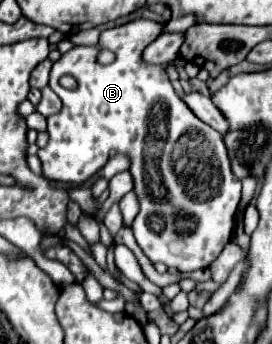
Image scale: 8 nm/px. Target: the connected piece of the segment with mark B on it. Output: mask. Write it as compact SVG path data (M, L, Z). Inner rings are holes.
M136 18L136 20L130 20L122 26L116 26L116 28L108 28L100 34L100 40L96 46L74 46L72 50L68 50L66 54L60 56L58 62L54 62L52 66L52 72L50 72L50 88L60 96L62 100L62 110L60 114L56 116L50 116L48 118L48 134L50 134L50 142L46 148L38 150L40 154L40 160L44 164L44 176L48 176L50 180L64 180L64 182L84 182L88 180L90 174L98 172L104 164L106 164L106 158L110 152L116 152L116 154L124 154L130 158L130 172L132 172L132 178L134 178L134 192L138 196L138 204L140 204L140 212L138 216L134 218L132 222L132 230L134 230L134 238L138 242L138 246L144 250L144 254L150 258L150 262L162 262L166 264L168 268L178 268L180 272L190 272L190 270L198 270L198 268L208 268L216 258L218 254L224 250L224 246L232 240L232 232L234 232L234 214L238 210L238 204L240 204L240 194L242 194L242 186L240 186L240 180L236 180L232 176L232 170L230 170L230 164L228 164L228 156L224 152L224 142L222 142L222 134L216 132L214 128L210 128L208 124L204 124L202 120L198 120L192 110L180 100L180 96L174 92L166 72L164 72L164 66L148 66L140 60L140 54L142 50L146 48L148 42L156 40L160 34L160 24L158 22L152 22L152 20L144 20L144 18ZM100 50L110 50L116 54L116 60L108 66L102 66L98 64L98 52ZM64 74L70 74L78 80L78 88L76 90L66 90L60 86L60 78Z

